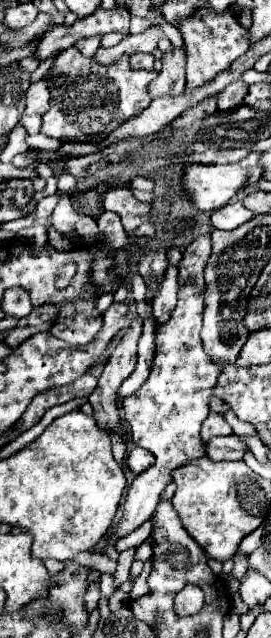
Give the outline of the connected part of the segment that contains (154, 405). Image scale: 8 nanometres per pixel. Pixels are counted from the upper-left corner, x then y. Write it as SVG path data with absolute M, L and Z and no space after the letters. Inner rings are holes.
M186 280L178 288L178 304L168 322L158 326L156 332L156 356L152 362L150 378L140 386L140 390L128 398L124 398L124 426L128 438L156 456L156 462L146 472L138 474L130 484L122 520L114 526L118 536L126 536L144 524L168 482L172 482L172 470L200 460L206 456L206 446L200 438L200 426L210 414L210 398L212 388L222 374L222 364L214 362L202 346L200 330L204 316L204 292L194 284L194 280Z

